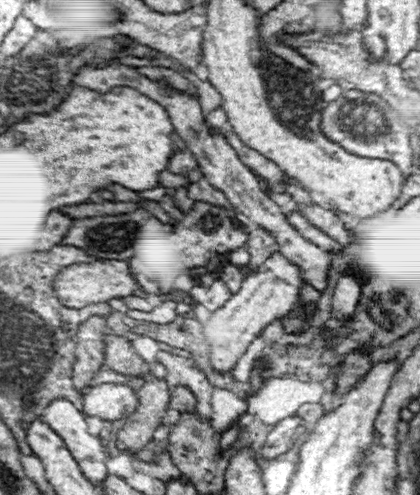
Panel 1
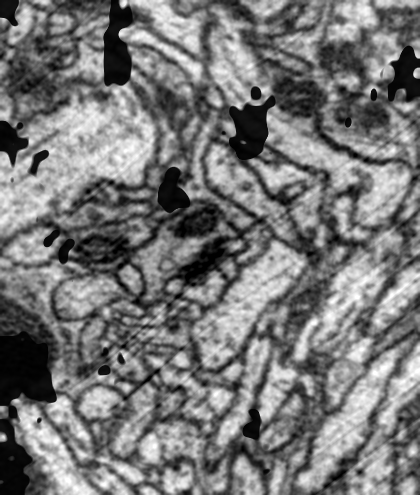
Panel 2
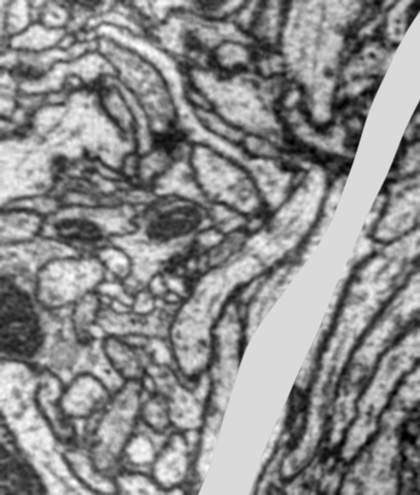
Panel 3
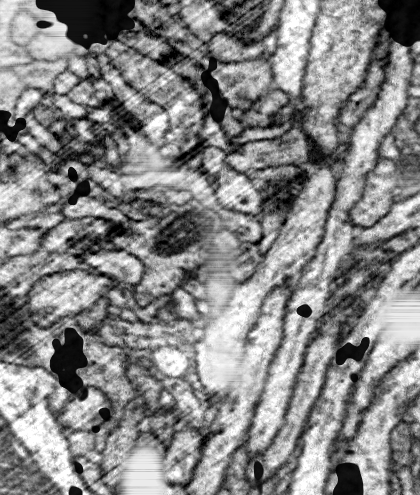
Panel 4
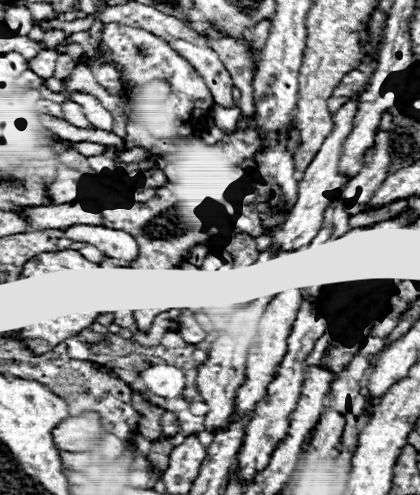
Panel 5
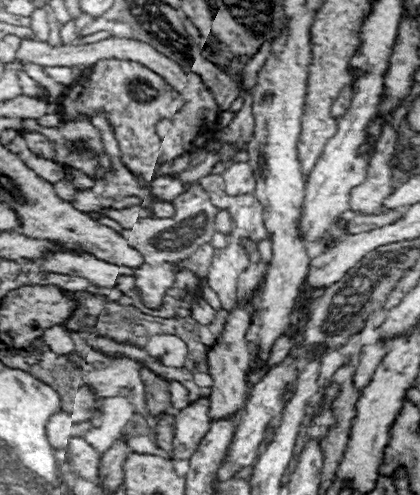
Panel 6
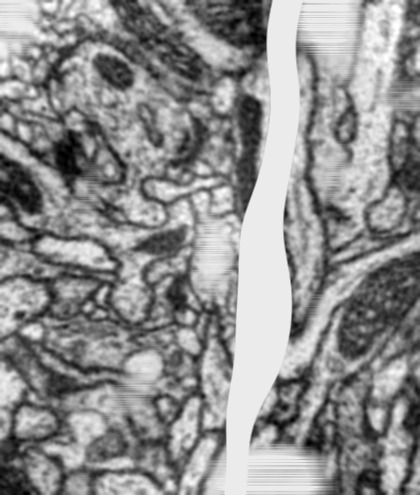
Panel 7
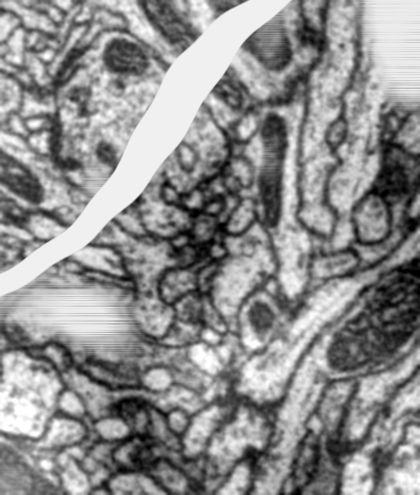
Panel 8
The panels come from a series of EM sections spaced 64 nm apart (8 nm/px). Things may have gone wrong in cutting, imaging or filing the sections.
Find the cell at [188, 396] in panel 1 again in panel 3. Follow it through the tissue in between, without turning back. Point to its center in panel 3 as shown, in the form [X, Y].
[156, 412]

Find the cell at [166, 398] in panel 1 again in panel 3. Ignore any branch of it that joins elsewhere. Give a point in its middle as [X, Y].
[123, 414]

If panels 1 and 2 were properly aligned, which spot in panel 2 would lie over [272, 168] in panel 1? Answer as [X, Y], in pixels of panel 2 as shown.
[278, 161]

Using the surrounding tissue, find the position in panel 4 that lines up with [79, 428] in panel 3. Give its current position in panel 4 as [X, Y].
[93, 439]

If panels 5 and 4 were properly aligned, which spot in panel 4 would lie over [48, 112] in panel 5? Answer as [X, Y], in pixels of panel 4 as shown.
[49, 127]

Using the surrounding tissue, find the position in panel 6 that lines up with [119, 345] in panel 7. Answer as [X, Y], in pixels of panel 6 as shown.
[142, 332]

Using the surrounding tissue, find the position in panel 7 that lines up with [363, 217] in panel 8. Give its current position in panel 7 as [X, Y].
[377, 212]

